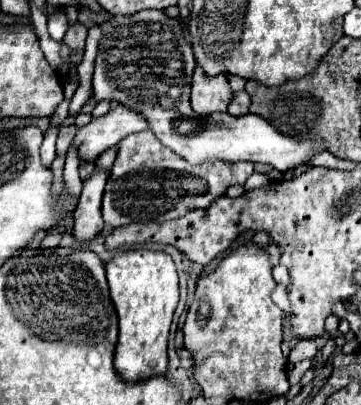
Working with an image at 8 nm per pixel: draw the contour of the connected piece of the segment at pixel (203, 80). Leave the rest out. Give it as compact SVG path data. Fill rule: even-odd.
M197 65L193 71L191 83L191 107L197 115L211 115L213 111L225 111L231 101L231 87L225 75L207 77L205 71Z

